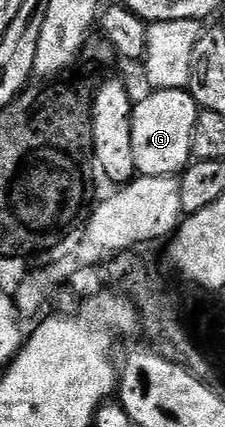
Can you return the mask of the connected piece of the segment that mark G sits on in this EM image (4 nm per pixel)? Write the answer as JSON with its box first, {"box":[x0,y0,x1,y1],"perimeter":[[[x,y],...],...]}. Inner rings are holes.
{"box":[131,89,199,176],"perimeter":[[[190,89],[150,91],[148,98],[134,103],[131,112],[133,128],[133,160],[136,171],[142,176],[179,176],[191,165],[193,124],[197,124],[199,105],[193,100]]]}

